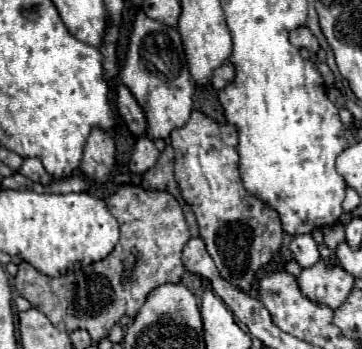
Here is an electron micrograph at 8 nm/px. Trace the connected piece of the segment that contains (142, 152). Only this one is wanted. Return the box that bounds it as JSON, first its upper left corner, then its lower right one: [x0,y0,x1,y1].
[130,136,158,172]

